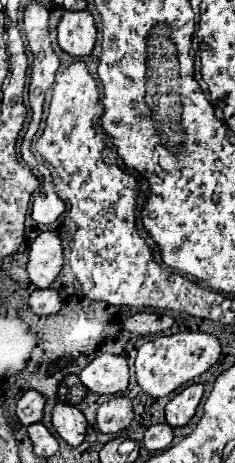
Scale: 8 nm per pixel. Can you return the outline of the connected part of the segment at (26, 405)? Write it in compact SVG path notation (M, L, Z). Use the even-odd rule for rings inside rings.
M28 389L16 403L16 417L20 419L20 423L28 427L28 425L40 421L42 413L44 413L44 401L46 401L44 395L40 395L34 389Z

